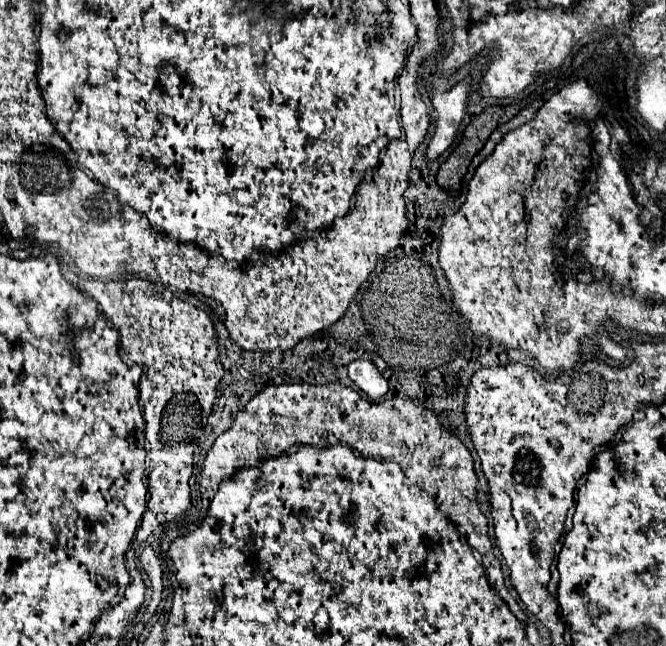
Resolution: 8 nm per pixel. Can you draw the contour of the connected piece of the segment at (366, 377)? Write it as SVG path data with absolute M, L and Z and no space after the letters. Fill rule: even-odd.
M357 359L349 365L349 377L353 379L353 383L371 399L371 401L379 401L387 391L389 385L383 379L383 375L379 373L379 369L367 361L367 359Z

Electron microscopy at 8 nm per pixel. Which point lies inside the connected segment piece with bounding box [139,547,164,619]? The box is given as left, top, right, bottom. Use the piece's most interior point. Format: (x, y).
(150, 563)

